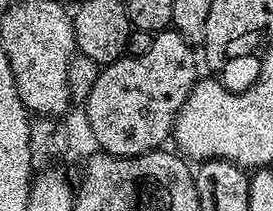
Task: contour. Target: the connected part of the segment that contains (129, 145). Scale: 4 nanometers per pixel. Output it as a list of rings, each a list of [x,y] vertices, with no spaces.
[[[166,30],[154,35],[151,42],[151,50],[147,50],[147,54],[142,56],[124,55],[120,60],[114,60],[112,64],[106,64],[98,71],[95,78],[95,86],[91,86],[91,94],[87,94],[87,98],[83,102],[83,108],[85,108],[85,120],[89,123],[89,132],[93,135],[93,140],[97,143],[96,147],[100,151],[107,152],[111,156],[141,156],[145,152],[151,152],[162,147],[161,144],[166,139],[170,139],[173,131],[173,124],[177,120],[177,111],[183,106],[183,102],[187,102],[187,98],[191,94],[193,85],[197,83],[199,79],[199,73],[197,73],[197,60],[193,57],[195,52],[194,45],[190,44],[188,40],[185,40],[175,30]]]

